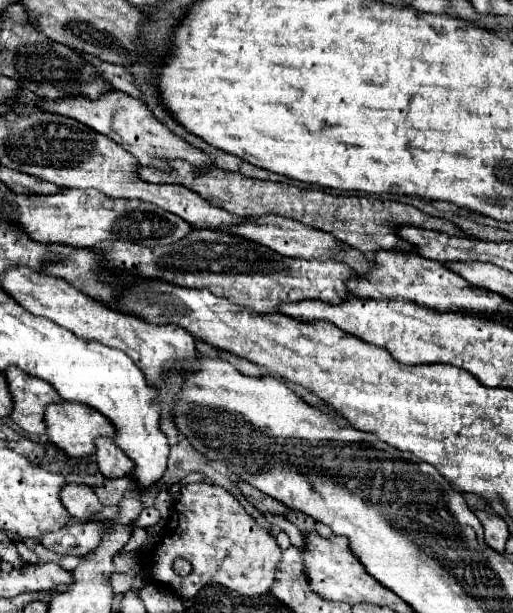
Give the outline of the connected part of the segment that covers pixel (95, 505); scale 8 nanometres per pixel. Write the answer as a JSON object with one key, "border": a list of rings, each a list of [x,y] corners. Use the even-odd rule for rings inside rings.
{"border":[[[71,483],[63,489],[61,501],[65,509],[69,511],[69,515],[73,515],[77,521],[91,521],[91,517],[103,509],[93,489],[87,485],[77,485],[77,483]]]}

